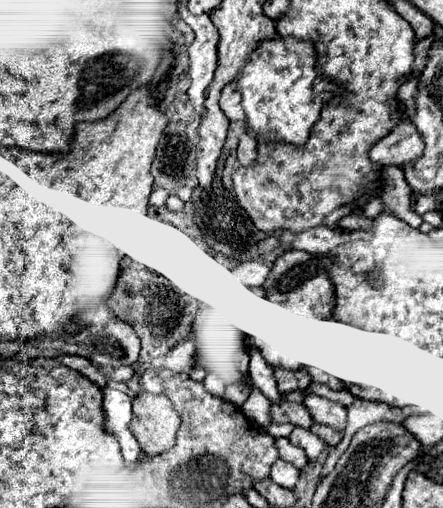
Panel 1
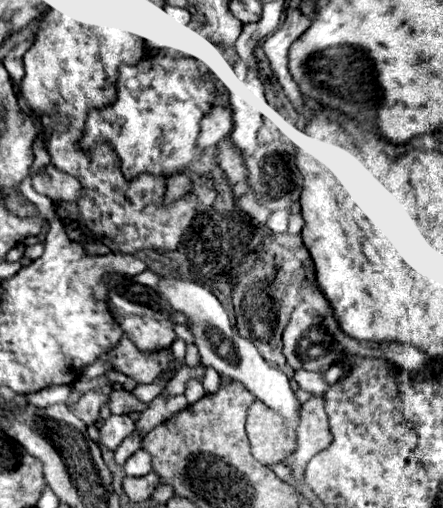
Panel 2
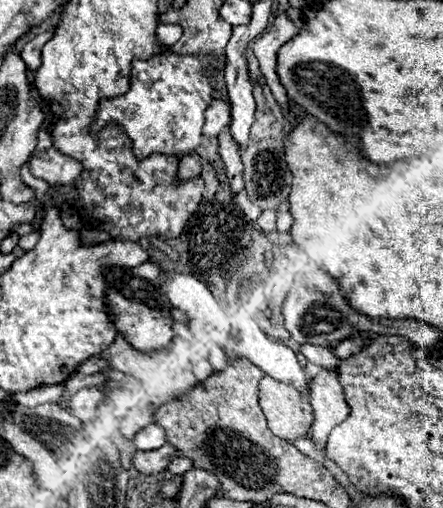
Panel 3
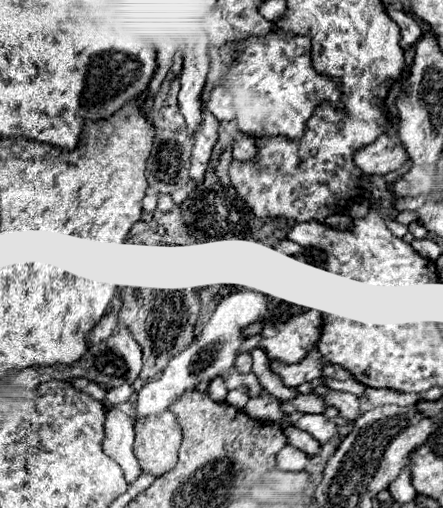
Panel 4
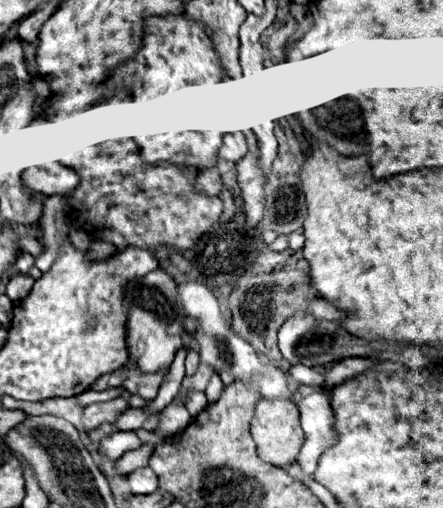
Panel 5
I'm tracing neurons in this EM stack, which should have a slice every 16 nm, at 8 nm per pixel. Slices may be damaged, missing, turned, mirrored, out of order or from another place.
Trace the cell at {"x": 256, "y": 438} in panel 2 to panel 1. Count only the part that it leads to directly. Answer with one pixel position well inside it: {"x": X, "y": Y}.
{"x": 155, "y": 420}

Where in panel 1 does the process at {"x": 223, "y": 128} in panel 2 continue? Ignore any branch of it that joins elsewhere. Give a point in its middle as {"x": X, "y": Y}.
{"x": 230, "y": 100}

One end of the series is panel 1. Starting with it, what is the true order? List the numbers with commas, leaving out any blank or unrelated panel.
1, 5, 4, 3, 2

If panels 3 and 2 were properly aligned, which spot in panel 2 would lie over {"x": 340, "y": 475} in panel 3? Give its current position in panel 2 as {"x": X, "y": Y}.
{"x": 317, "y": 502}

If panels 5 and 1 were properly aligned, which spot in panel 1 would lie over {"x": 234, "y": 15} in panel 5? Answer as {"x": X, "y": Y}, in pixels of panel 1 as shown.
{"x": 224, "y": 20}

